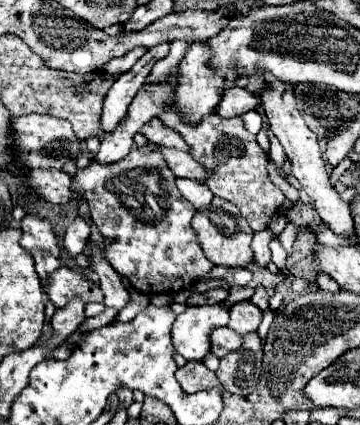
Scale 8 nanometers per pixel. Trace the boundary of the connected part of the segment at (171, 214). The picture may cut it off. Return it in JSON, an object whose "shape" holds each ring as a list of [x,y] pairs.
{"shape":[[[154,146],[150,152],[132,148],[130,154],[116,164],[96,164],[96,160],[92,160],[88,168],[74,174],[72,188],[76,196],[84,192],[92,220],[108,244],[108,262],[142,294],[174,294],[208,278],[214,264],[204,256],[190,228],[196,210],[180,196],[176,176],[168,164],[164,164],[160,146]]]}

